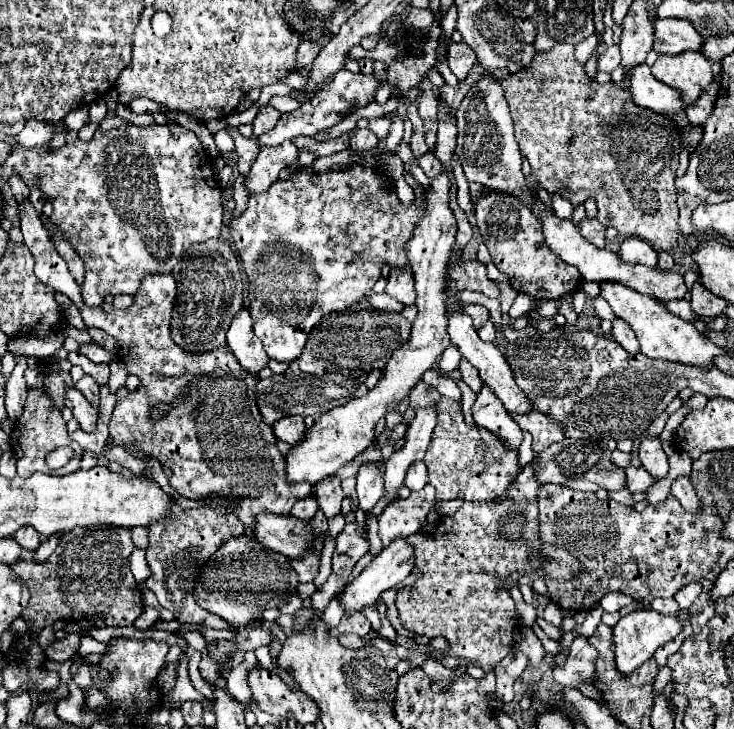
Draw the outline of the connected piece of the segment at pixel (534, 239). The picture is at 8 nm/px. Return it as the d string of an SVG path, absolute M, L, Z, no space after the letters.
M491 193L475 203L475 217L493 263L509 277L515 291L531 295L537 301L553 301L579 289L581 273L577 267L557 261L557 255L545 245L541 221L521 199L509 193Z

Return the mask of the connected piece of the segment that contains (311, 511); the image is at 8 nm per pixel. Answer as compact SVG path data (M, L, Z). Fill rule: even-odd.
M307 497L305 501L299 501L297 505L293 505L291 509L291 515L297 517L297 519L311 519L315 515L315 511L319 509L317 501L313 497Z

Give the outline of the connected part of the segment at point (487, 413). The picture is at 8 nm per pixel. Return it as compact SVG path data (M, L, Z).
M487 385L477 395L477 401L473 405L473 419L481 429L487 429L493 435L497 435L507 449L511 449L511 451L519 449L519 445L523 441L523 433Z

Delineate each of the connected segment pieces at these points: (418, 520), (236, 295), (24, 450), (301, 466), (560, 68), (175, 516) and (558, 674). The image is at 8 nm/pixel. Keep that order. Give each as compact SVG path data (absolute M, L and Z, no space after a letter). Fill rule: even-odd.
M425 485L419 491L413 491L407 499L395 499L379 515L379 537L387 547L397 537L409 537L417 533L429 511L435 509L436 491L431 485Z
M225 237L191 245L173 269L177 297L171 317L173 341L187 353L209 353L227 345L225 333L233 317L243 309L241 265L231 241Z
M29 389L29 397L27 397L27 403L25 403L23 415L17 419L17 423L11 431L11 449L17 457L17 475L19 477L29 477L31 473L37 473L37 471L51 473L51 475L69 475L69 473L79 469L79 461L81 461L81 455L83 455L81 445L69 439L61 411L57 411L51 397L43 391L35 391L35 389ZM63 445L69 445L73 449L71 461L61 469L49 469L47 463L45 463L45 455L49 451L57 449L57 447L63 447Z
M441 173L427 189L427 211L407 243L407 257L415 275L415 291L417 291L415 305L419 309L419 315L413 321L413 331L409 341L391 355L385 367L385 377L381 377L381 381L367 395L323 413L313 423L313 427L305 431L303 441L299 441L299 445L293 445L289 449L289 453L283 457L287 483L307 481L315 485L321 479L333 475L345 463L353 461L359 453L363 453L373 443L375 427L379 419L385 417L387 405L393 401L403 401L415 387L415 383L421 379L421 375L427 369L431 369L445 351L445 347L449 347L449 335L445 333L443 295L447 285L447 261L451 257L451 247L457 227L455 227L455 217L449 209L447 191L449 191L449 177Z
M555 45L553 49L549 49L545 53L537 53L529 67L525 67L525 70L521 73L513 73L503 77L503 79L499 79L499 85L503 89L505 101L507 101L507 105L511 109L511 117L515 121L515 139L519 143L521 155L531 165L531 173L525 177L525 181L531 185L535 195L537 195L539 189L545 189L551 195L559 193L561 197L571 201L573 207L583 205L587 199L595 199L597 201L597 209L599 209L597 219L601 221L603 227L615 227L619 233L627 235L627 237L629 235L641 237L657 251L671 251L677 245L677 237L679 237L677 219L679 219L679 213L677 213L677 201L675 201L677 199L677 189L675 189L675 183L673 183L673 173L677 171L677 165L679 165L679 153L681 153L679 137L681 135L679 135L677 127L673 125L673 121L669 121L667 117L661 117L659 113L649 113L649 109L637 107L633 103L633 99L631 99L631 93L621 93L621 87L617 83L613 83L613 81L609 81L605 85L595 83L595 81L585 81L585 69L583 69L581 63L577 63L577 59L573 55L573 45Z
M179 505L169 507L169 517L151 521L149 523L149 549L147 549L147 563L151 567L151 577L143 583L149 587L161 607L173 613L175 621L181 625L203 625L211 629L229 629L225 621L213 617L213 613L205 613L193 601L193 581L201 569L201 565L231 537L241 537L245 533L245 525L239 521L235 513L219 513L211 507L195 507L195 509L181 509Z
M577 637L569 649L565 665L555 667L553 677L563 687L575 687L585 697L603 701L603 693L595 685L595 661L597 661L597 649L589 645L587 637Z

